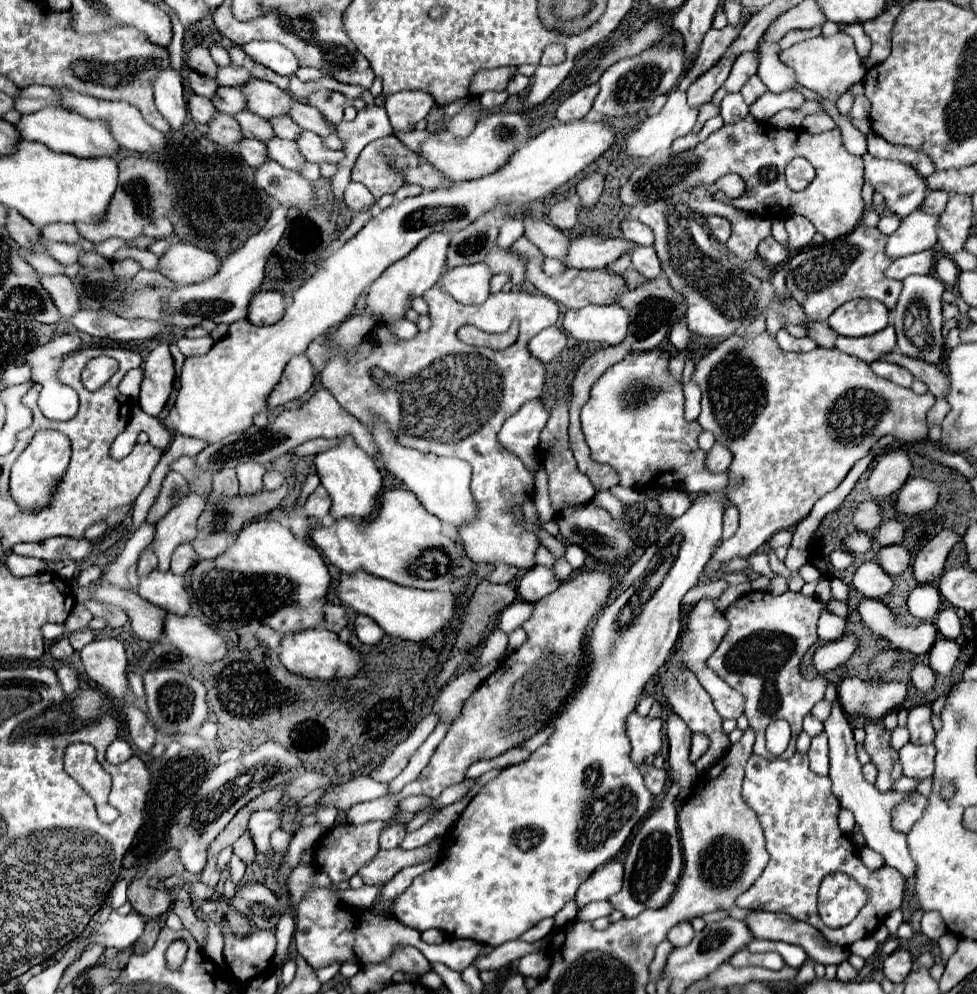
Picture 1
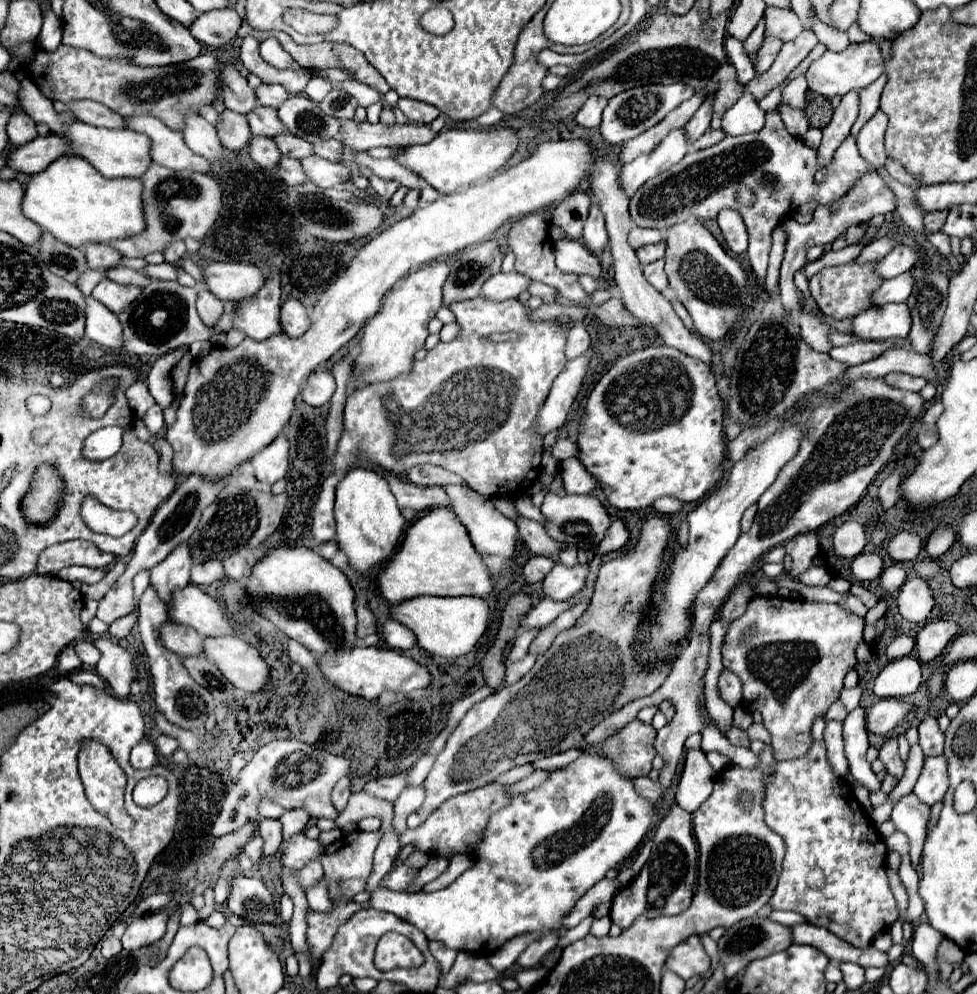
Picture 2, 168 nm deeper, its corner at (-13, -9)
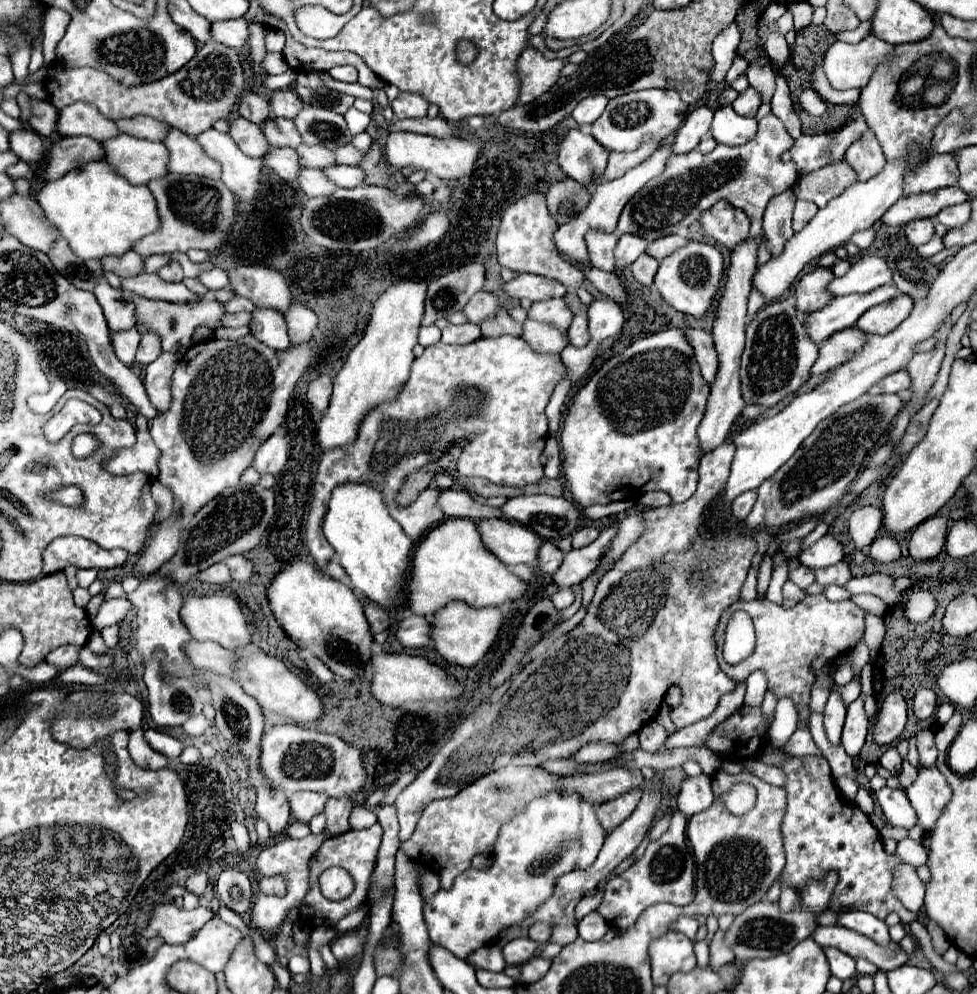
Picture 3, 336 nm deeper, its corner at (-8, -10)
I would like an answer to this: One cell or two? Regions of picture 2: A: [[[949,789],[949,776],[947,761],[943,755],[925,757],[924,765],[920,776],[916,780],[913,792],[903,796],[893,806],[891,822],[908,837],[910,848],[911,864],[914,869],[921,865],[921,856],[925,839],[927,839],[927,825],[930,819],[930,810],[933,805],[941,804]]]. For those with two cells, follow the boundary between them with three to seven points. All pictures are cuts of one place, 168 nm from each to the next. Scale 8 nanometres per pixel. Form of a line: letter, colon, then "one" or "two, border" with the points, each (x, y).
A: two, border (913, 791), (921, 800), (930, 808)

